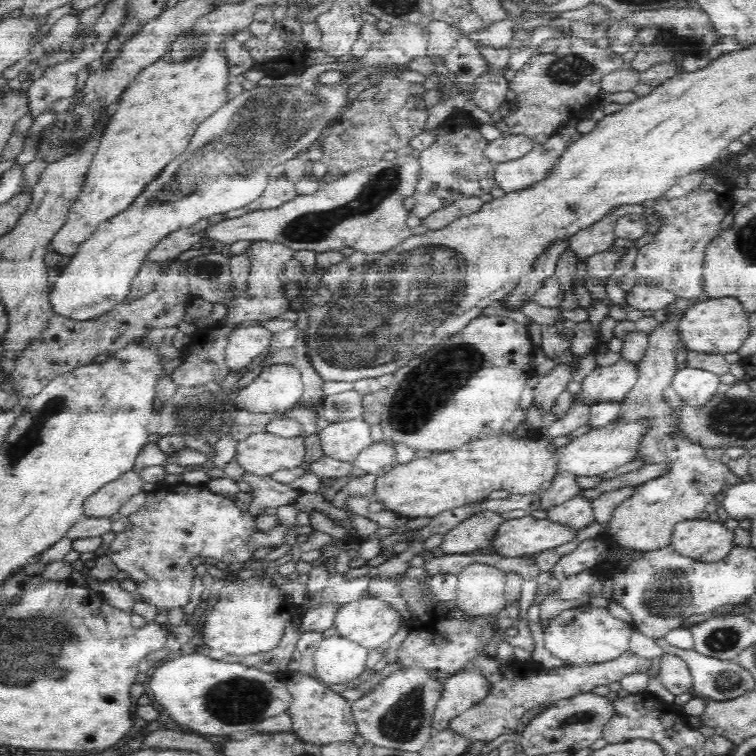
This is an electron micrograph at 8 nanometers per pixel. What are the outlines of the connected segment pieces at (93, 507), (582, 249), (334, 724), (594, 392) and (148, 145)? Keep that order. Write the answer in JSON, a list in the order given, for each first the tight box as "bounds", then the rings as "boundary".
[{"bounds":[83,471,142,518],"boundary":[[[128,471],[86,498],[83,510],[85,516],[88,518],[109,518],[120,510],[120,507],[130,499],[131,495],[139,493],[142,490],[142,485],[141,477]]]},{"bounds":[567,204,645,263],"boundary":[[[634,204],[634,206],[620,206],[620,208],[616,208],[616,210],[612,211],[612,214],[606,216],[606,218],[602,218],[600,222],[573,234],[567,240],[567,249],[577,259],[580,258],[582,262],[586,263],[590,256],[604,252],[610,246],[614,245],[614,240],[616,240],[614,226],[616,220],[621,215],[629,213],[641,214],[645,212],[645,207],[645,204]]]},{"bounds":[282,671,358,745],"boundary":[[[287,671],[282,676],[291,697],[287,708],[287,713],[291,718],[291,730],[302,740],[324,745],[338,742],[338,739],[352,740],[358,733],[354,717],[352,717],[351,703],[328,689],[324,682],[320,683],[300,671]]]},{"bounds":[573,359,636,406],"boundary":[[[620,359],[611,366],[596,368],[581,382],[580,390],[573,395],[574,403],[586,406],[600,402],[619,402],[636,382],[636,367],[634,363]]]},{"bounds":[49,45,230,257],"boundary":[[[217,45],[208,49],[207,53],[200,58],[190,60],[190,62],[168,62],[166,64],[160,60],[158,64],[145,68],[136,80],[132,80],[126,92],[120,96],[120,104],[114,116],[104,128],[92,166],[86,172],[82,192],[78,200],[71,204],[67,220],[53,236],[49,250],[58,253],[61,257],[74,256],[79,246],[97,231],[99,224],[128,210],[134,198],[144,192],[146,184],[150,184],[176,156],[180,156],[186,150],[196,130],[196,124],[204,120],[206,116],[214,114],[228,100],[224,92],[230,80],[224,55]]]}]

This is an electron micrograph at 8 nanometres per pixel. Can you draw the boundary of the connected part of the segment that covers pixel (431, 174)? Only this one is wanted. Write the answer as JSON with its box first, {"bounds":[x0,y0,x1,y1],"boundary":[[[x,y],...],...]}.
{"bounds":[408,108,498,220],"boundary":[[[462,108],[438,127],[434,144],[422,150],[420,156],[416,158],[420,172],[412,195],[415,200],[414,206],[408,211],[408,216],[416,216],[423,220],[432,212],[449,206],[460,198],[480,197],[498,186],[495,178],[498,163],[486,156],[486,148],[490,142],[481,133],[482,125],[480,120],[474,119],[470,112]]]}

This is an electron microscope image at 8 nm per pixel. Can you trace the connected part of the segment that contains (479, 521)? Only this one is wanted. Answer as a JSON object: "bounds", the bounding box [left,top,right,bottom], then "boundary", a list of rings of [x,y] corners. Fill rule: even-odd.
{"bounds":[436,508,504,555],"boundary":[[[489,508],[476,510],[443,534],[442,543],[436,552],[440,555],[482,551],[486,542],[494,536],[496,526],[504,521],[500,512],[495,510]]]}

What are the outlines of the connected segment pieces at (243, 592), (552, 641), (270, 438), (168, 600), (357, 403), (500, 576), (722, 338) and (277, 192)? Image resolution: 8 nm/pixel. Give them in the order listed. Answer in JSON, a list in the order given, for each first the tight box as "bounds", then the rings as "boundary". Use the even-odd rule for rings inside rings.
[{"bounds":[201,582,293,657],"boundary":[[[224,582],[214,608],[207,614],[207,620],[202,629],[201,638],[212,650],[224,650],[228,654],[245,657],[246,654],[266,653],[273,650],[285,633],[285,628],[291,625],[293,610],[280,612],[286,604],[283,594],[278,594],[274,588],[254,586],[253,584],[238,584]]]},{"bounds":[543,605,632,665],"boundary":[[[588,605],[565,609],[543,628],[545,648],[567,665],[602,664],[618,659],[629,652],[632,626],[612,617],[606,607]]]},{"bounds":[235,431,305,476],"boundary":[[[266,431],[238,441],[235,460],[248,473],[272,476],[283,468],[304,464],[305,438],[284,438]]]},{"bounds":[106,489,259,618],"boundary":[[[210,489],[151,491],[142,508],[129,516],[127,527],[115,534],[106,556],[130,574],[143,600],[156,605],[161,618],[167,609],[184,607],[190,600],[194,561],[225,561],[234,565],[253,555],[246,545],[250,534],[259,530],[256,516],[234,505],[233,498],[222,497]]]},{"bounds":[320,389,363,422],"boundary":[[[354,389],[323,397],[320,417],[328,422],[360,419],[363,412],[363,393]]]},{"bounds":[457,562,507,614],"boundary":[[[483,562],[468,564],[457,574],[457,605],[470,614],[492,614],[504,606],[507,572]]]},{"bounds":[676,297,749,354],"boundary":[[[732,297],[702,299],[679,312],[676,330],[684,349],[706,354],[736,352],[749,334],[749,313]]]},{"bounds":[224,175,299,220],"boundary":[[[281,175],[277,180],[270,181],[264,192],[256,200],[242,208],[236,208],[236,210],[224,213],[224,220],[230,220],[230,218],[236,218],[236,216],[254,212],[254,210],[268,210],[269,208],[282,206],[282,204],[294,200],[298,195],[299,192],[295,184]]]}]

